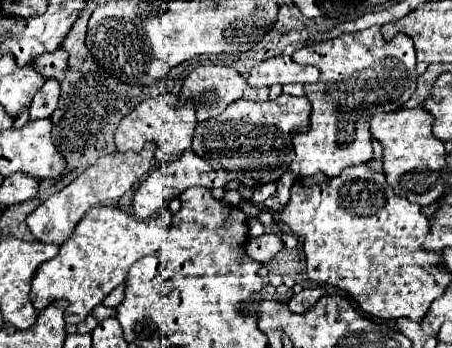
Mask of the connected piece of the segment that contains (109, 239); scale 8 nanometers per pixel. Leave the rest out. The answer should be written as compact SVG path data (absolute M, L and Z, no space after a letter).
M97 206L91 208L83 220L77 224L75 234L61 246L59 254L53 260L47 260L41 264L33 276L31 282L31 304L37 310L43 310L49 306L49 302L65 298L69 302L65 310L65 320L69 324L79 324L85 320L85 316L101 304L101 300L115 290L119 284L125 282L127 270L137 262L139 258L157 252L169 236L169 224L171 214L165 208L165 220L157 214L147 220L137 220L127 216L119 208L109 206Z

